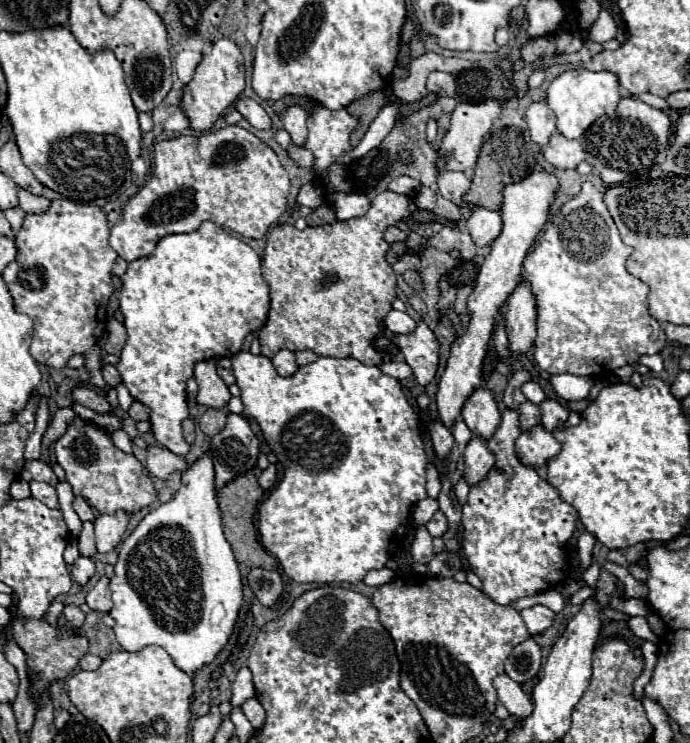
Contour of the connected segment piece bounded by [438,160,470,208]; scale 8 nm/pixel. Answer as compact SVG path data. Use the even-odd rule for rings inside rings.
M438 160L438 188L440 194L456 206L468 206L462 198L470 188L470 178L464 172L446 172L442 168L442 160Z

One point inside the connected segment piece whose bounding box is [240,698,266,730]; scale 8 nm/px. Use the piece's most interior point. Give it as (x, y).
(252, 710)

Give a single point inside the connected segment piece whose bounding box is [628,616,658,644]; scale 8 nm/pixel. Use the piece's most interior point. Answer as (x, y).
(638, 625)

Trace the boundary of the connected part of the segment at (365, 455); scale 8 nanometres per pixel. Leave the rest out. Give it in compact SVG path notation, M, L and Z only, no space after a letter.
M238 352L236 356L232 356L232 370L236 376L236 384L240 386L240 398L244 402L244 416L246 418L254 418L262 432L264 438L268 442L268 446L272 448L272 452L278 456L278 460L284 466L284 478L280 480L278 488L270 492L270 496L260 504L258 510L258 520L260 520L260 538L264 548L276 556L286 572L288 578L292 578L294 582L318 582L318 584L340 584L340 582L350 582L356 584L364 578L364 574L372 568L384 568L384 564L388 562L390 554L406 530L408 518L410 518L410 510L416 502L424 500L426 494L426 452L424 452L424 444L422 439L421 421L418 412L408 403L400 382L382 374L378 366L364 366L362 362L358 362L356 358L330 358L330 356L320 356L316 362L300 368L294 376L290 378L282 378L276 374L270 358L266 356L254 356L250 352Z

